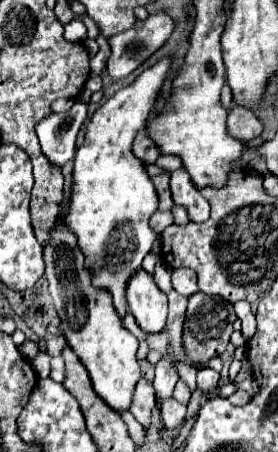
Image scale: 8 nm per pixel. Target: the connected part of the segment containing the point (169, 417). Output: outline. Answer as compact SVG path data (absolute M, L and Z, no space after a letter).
M175 398L165 400L165 404L161 404L161 416L163 416L165 428L169 432L179 430L185 422L185 412L187 412L187 408L183 404L179 404Z

